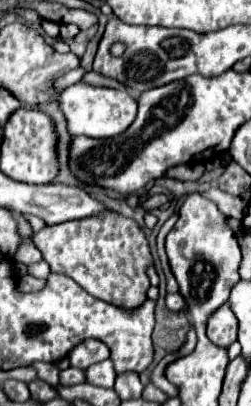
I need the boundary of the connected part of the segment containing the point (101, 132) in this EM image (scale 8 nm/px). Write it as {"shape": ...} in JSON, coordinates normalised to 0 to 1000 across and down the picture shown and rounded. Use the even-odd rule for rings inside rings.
{"shape":[[[311,200],[247,224],[239,268],[263,283],[271,318],[287,333],[343,333],[343,337],[454,337],[494,328],[534,288],[542,288],[542,244],[494,219],[438,219],[438,214],[382,214],[335,200]]]}

